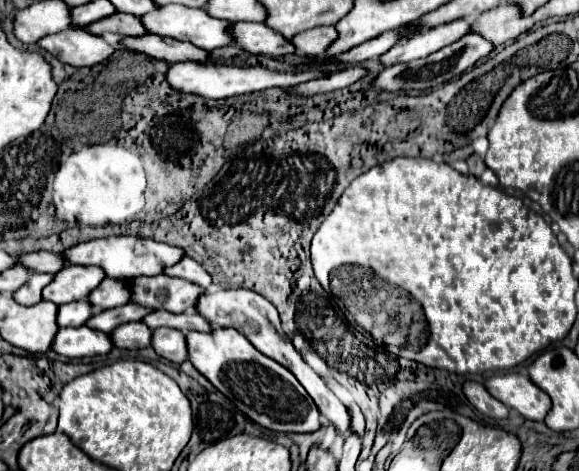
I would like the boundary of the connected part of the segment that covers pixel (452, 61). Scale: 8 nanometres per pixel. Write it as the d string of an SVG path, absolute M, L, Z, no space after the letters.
M468 35L424 59L416 59L412 63L398 63L382 69L372 81L372 87L378 91L426 91L460 77L466 69L470 69L478 59L486 57L490 51L492 45L486 39L480 39L480 35Z

